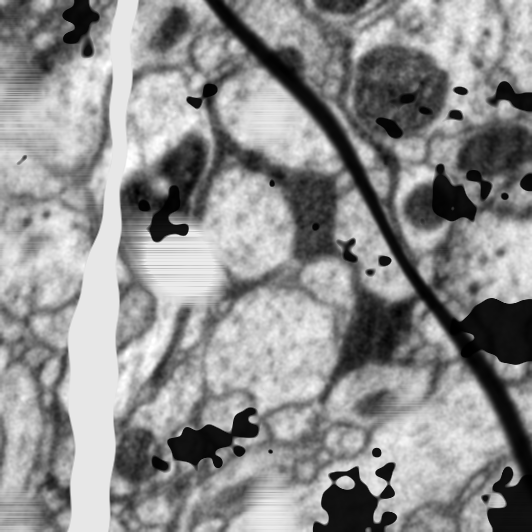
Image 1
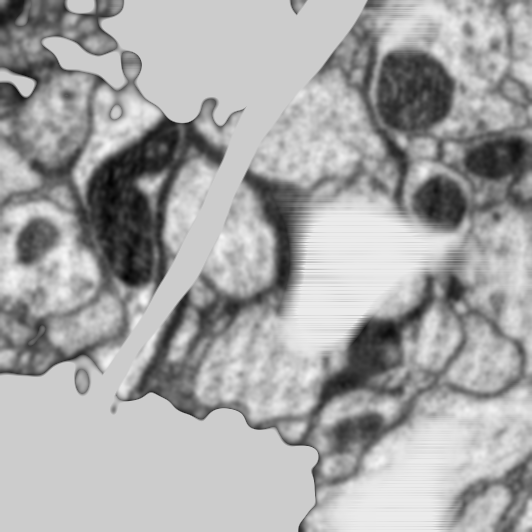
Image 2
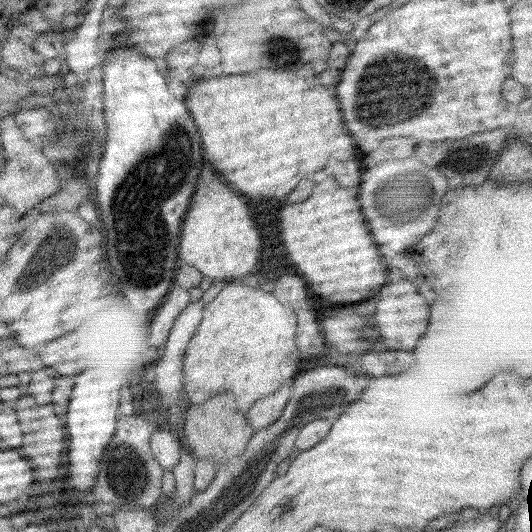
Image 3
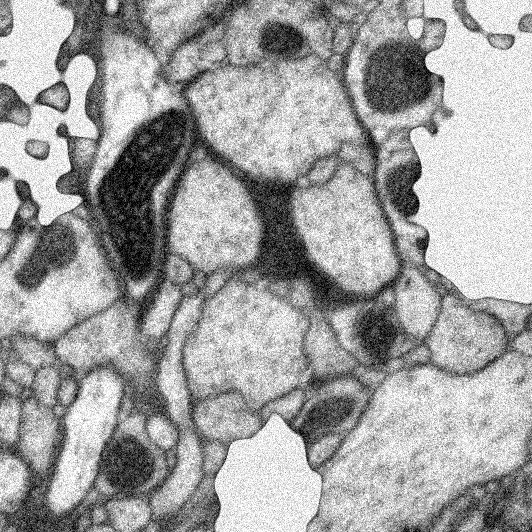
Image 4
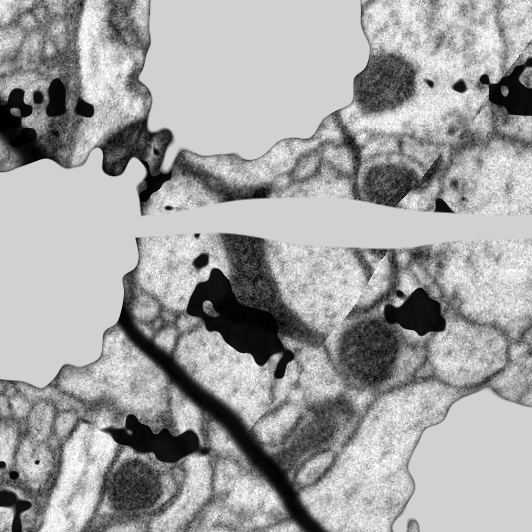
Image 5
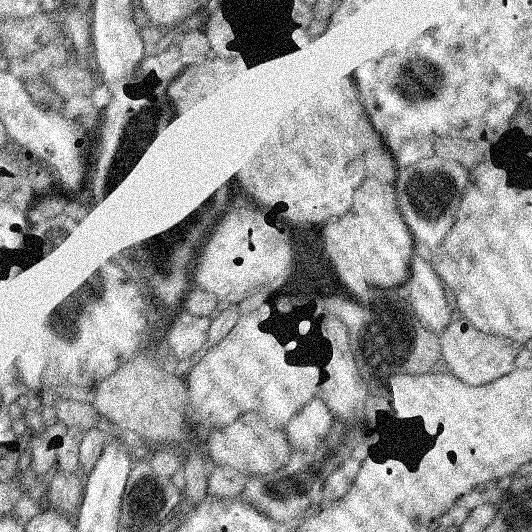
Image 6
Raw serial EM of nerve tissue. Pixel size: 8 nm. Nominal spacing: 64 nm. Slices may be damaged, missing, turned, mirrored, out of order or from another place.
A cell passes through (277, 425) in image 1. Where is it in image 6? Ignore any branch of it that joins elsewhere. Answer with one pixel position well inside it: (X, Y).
(306, 430)

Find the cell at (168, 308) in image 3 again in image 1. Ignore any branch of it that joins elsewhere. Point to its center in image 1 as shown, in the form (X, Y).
(197, 323)

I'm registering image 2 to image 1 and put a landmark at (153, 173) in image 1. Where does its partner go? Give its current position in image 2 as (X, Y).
(125, 167)

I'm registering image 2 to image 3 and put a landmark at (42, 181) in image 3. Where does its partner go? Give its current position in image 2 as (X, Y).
(17, 175)

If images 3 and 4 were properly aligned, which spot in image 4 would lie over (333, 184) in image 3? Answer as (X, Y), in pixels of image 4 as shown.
(352, 173)

